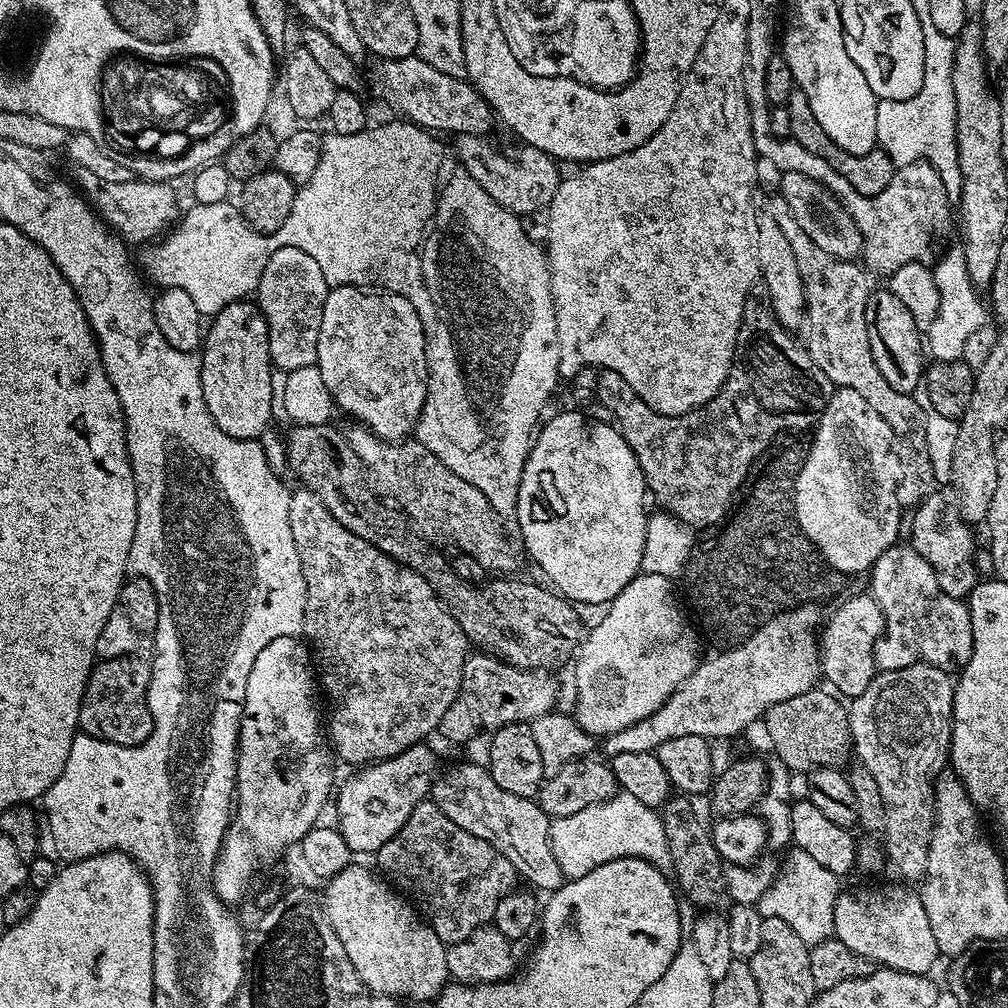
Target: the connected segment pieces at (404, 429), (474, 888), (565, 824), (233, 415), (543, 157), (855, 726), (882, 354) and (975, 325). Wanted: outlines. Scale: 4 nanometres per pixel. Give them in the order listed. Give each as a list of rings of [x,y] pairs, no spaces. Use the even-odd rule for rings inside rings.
[[[361,285],[329,289],[315,365],[333,403],[376,436],[400,442],[415,429],[428,393],[428,359],[425,330],[408,299]]]
[[[428,798],[412,808],[402,830],[398,830],[398,834],[394,834],[386,846],[375,852],[374,860],[380,867],[379,875],[411,901],[415,911],[427,921],[445,945],[462,942],[462,938],[468,938],[476,928],[485,927],[491,921],[500,899],[513,891],[518,883],[516,868],[506,857],[498,854],[490,842],[482,842],[482,838],[466,834],[462,826],[454,826],[454,822],[450,822],[440,807]]]
[[[617,791],[608,801],[589,805],[569,817],[553,819],[551,826],[550,846],[558,866],[568,878],[586,874],[594,870],[594,866],[614,862],[614,858],[642,858],[661,870],[672,862],[659,811],[638,802],[638,798],[628,792]]]
[[[245,298],[230,302],[215,316],[211,317],[209,326],[202,336],[202,347],[199,349],[200,377],[202,378],[202,398],[206,398],[206,410],[210,410],[210,418],[230,438],[239,440],[255,440],[263,437],[268,423],[272,420],[272,400],[274,404],[274,388],[272,392],[272,372],[274,365],[270,354],[268,327],[266,318],[260,312],[260,305]]]
[[[460,134],[455,137],[454,151],[460,164],[506,210],[510,210],[515,216],[527,218],[535,212],[543,213],[548,203],[554,198],[554,190],[558,190],[562,179],[561,165],[553,160],[542,150],[520,146],[520,149],[511,156],[500,148],[491,144],[491,139],[475,136],[474,134]]]
[[[915,664],[889,672],[877,671],[870,686],[851,701],[848,721],[852,731],[852,747],[859,763],[874,774],[882,802],[886,802],[886,826],[882,847],[890,864],[908,880],[919,881],[926,870],[930,834],[936,817],[934,777],[945,767],[950,756],[950,717],[954,680],[949,673],[929,664]]]
[[[887,287],[869,291],[866,306],[866,330],[870,338],[870,354],[874,354],[874,363],[882,370],[882,378],[899,392],[915,393],[921,387],[926,371],[926,348],[922,343],[922,332],[914,326],[910,310],[894,298]]]
[[[956,246],[950,249],[932,269],[939,294],[939,313],[926,330],[926,346],[929,355],[935,361],[959,360],[968,338],[985,324],[986,306],[980,302],[981,295],[970,282],[963,247]]]

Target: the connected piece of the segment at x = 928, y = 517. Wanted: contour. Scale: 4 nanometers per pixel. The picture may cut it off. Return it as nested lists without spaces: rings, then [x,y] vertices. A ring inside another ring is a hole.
[[[933,490],[911,513],[913,516],[910,545],[933,568],[942,590],[954,599],[964,600],[978,582],[976,540],[972,537],[973,529],[960,514],[959,503],[940,491]]]

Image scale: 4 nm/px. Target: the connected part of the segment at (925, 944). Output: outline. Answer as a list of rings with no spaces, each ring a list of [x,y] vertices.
[[[902,886],[843,891],[835,902],[833,935],[873,963],[904,973],[927,975],[940,956],[919,893]]]

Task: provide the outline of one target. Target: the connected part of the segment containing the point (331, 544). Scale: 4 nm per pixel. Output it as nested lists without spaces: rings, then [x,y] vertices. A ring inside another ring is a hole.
[[[297,487],[290,498],[290,534],[294,534],[294,546],[298,550],[298,558],[302,566],[302,574],[306,582],[306,614],[304,615],[303,639],[310,645],[310,651],[318,665],[318,684],[328,695],[328,708],[330,720],[326,722],[326,732],[330,737],[331,747],[335,755],[340,756],[352,766],[364,766],[377,760],[389,760],[404,752],[410,746],[427,741],[427,736],[437,731],[442,722],[442,714],[450,710],[450,706],[461,695],[464,682],[464,664],[470,655],[470,641],[468,635],[462,630],[462,626],[451,616],[436,591],[414,570],[410,570],[405,564],[400,564],[394,558],[390,558],[382,550],[378,550],[366,538],[358,538],[358,534],[350,534],[326,506],[308,488]]]

